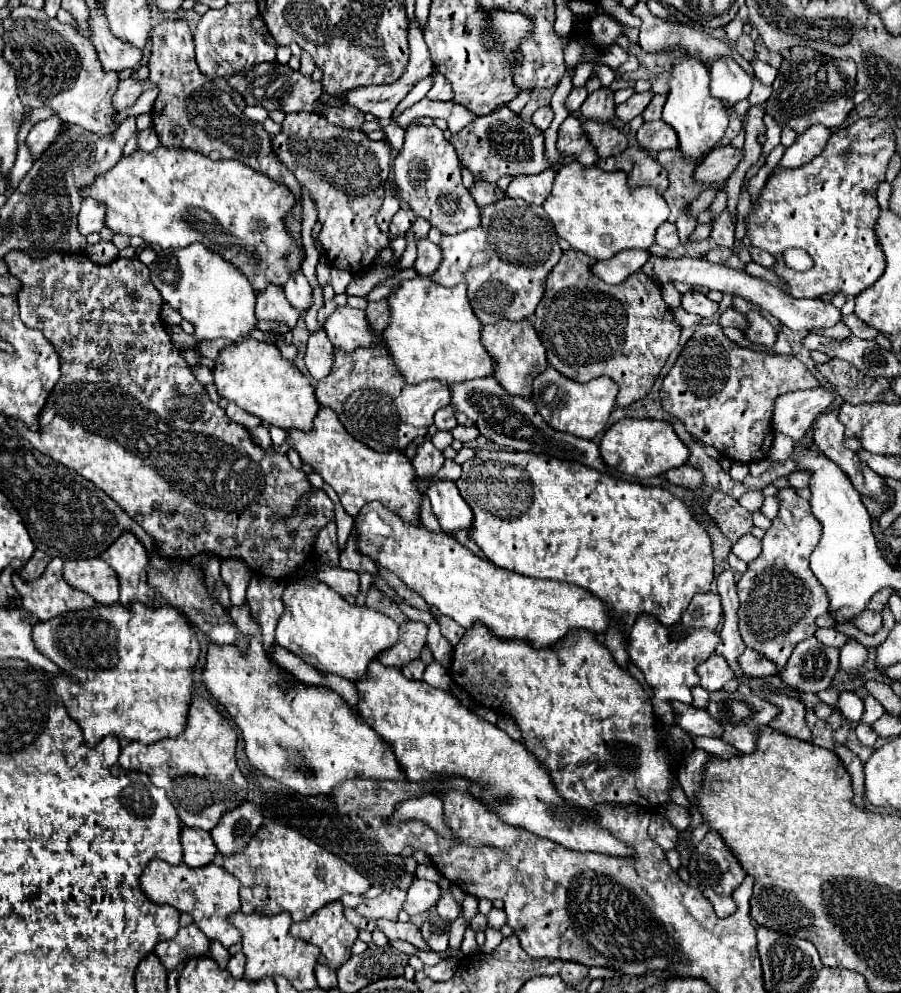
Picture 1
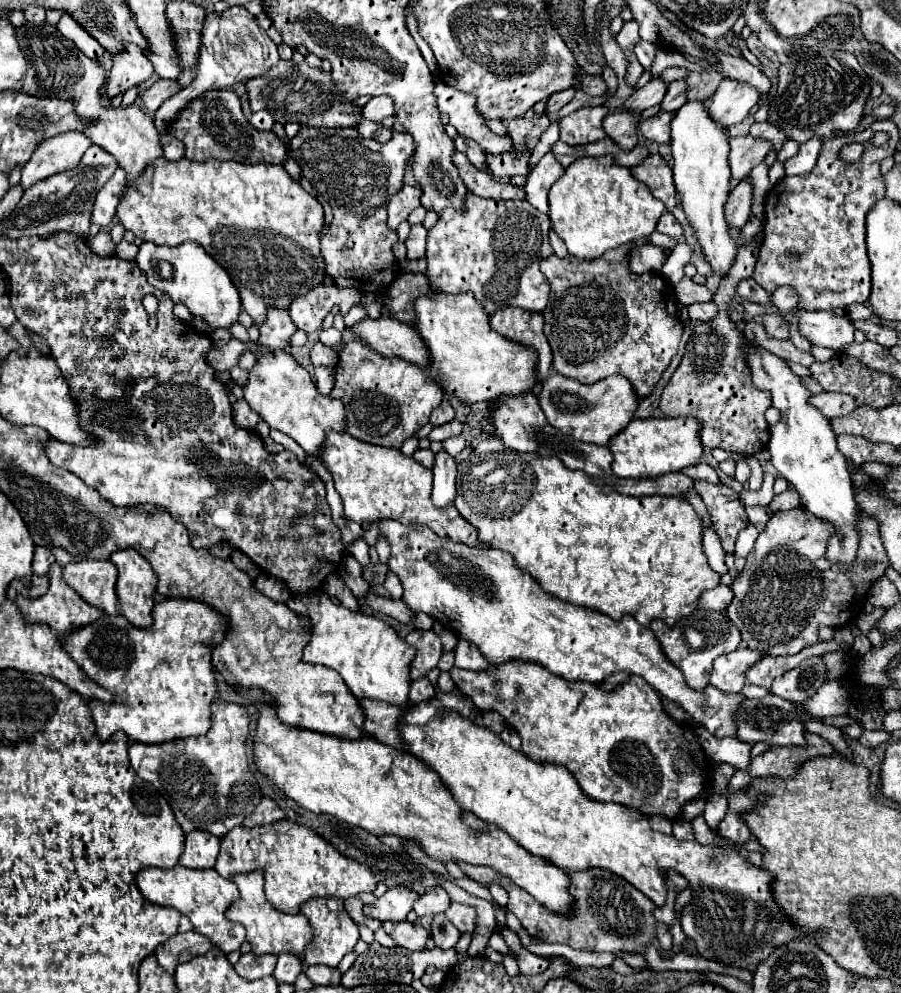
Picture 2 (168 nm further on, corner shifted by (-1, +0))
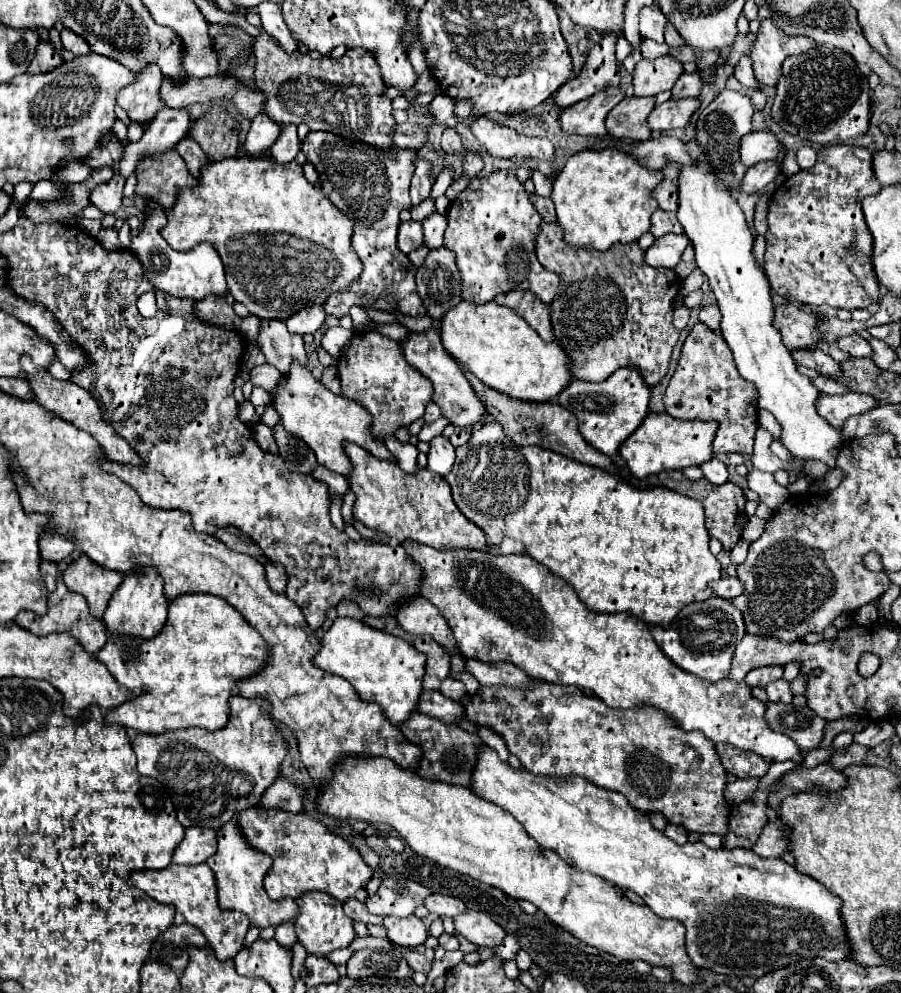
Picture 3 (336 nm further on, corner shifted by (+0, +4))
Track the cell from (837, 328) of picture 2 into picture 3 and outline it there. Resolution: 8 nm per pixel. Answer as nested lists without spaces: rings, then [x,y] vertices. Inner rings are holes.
[[[842,335],[842,337],[838,337],[836,339],[836,345],[842,349],[842,351],[846,351],[846,353],[850,353],[852,357],[872,357],[872,347],[868,345],[868,341],[866,339],[862,339],[860,335]]]

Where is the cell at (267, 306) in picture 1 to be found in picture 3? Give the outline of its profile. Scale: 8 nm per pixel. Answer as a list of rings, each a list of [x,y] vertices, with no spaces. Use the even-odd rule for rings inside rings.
[[[262,319],[260,333],[258,333],[254,345],[264,353],[266,361],[272,367],[276,367],[282,375],[286,375],[286,371],[290,369],[290,363],[294,359],[300,361],[302,365],[306,365],[302,337],[290,333],[282,319]]]

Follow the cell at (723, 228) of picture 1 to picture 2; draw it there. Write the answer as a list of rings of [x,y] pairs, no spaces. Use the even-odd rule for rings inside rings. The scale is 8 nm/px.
[[[747,177],[731,191],[729,201],[725,203],[725,217],[733,229],[739,229],[747,223],[751,215],[751,203],[753,203],[753,183]]]

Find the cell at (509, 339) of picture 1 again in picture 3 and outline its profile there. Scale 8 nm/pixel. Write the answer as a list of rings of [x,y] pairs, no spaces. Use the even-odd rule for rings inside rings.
[[[510,291],[496,297],[500,305],[514,309],[544,341],[554,341],[554,333],[550,327],[548,305],[544,305],[534,293],[528,291]]]

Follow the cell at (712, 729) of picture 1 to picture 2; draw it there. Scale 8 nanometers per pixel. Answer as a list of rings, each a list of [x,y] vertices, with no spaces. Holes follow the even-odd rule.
[[[703,729],[703,735],[699,735],[699,745],[703,747],[707,759],[711,763],[727,763],[735,769],[747,771],[751,763],[751,745],[743,743],[735,737],[723,737],[717,739],[709,731]]]

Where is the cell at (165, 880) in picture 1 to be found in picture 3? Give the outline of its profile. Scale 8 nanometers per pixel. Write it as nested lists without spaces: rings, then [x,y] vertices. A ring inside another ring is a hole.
[[[202,863],[202,865],[168,865],[166,869],[142,869],[142,871],[134,871],[130,873],[128,881],[142,889],[148,897],[160,901],[160,903],[168,903],[174,905],[178,913],[182,913],[186,917],[186,921],[194,927],[198,927],[202,931],[202,935],[206,937],[208,945],[214,949],[216,957],[222,961],[234,959],[236,953],[240,951],[246,931],[248,931],[248,919],[242,913],[222,913],[220,905],[218,905],[218,891],[216,891],[216,877],[214,871]]]

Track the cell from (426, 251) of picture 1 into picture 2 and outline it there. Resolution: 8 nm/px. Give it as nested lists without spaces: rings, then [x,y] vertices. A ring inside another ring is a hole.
[[[411,225],[411,233],[405,241],[407,259],[425,257],[425,241],[427,241],[427,229],[423,225]]]

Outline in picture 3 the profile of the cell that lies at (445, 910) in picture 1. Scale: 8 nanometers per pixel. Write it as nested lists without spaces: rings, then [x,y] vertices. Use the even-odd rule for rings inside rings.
[[[468,909],[454,917],[454,925],[458,935],[474,945],[498,945],[504,939],[504,929],[484,911]]]

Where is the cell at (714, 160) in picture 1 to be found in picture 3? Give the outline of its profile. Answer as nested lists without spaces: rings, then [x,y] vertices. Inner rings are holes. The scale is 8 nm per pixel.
[[[752,131],[742,137],[740,161],[746,167],[776,159],[778,155],[780,155],[780,141],[772,131]]]

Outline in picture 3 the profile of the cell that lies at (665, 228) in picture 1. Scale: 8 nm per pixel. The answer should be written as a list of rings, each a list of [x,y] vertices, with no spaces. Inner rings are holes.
[[[656,209],[656,211],[654,211],[650,231],[654,233],[654,237],[662,237],[662,235],[666,235],[666,233],[676,233],[676,235],[684,233],[684,231],[682,231],[682,225],[678,223],[676,213],[662,211],[662,209]]]

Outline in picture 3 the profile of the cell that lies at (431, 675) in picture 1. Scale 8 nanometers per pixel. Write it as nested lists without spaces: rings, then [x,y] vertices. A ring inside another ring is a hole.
[[[448,677],[448,679],[442,681],[442,685],[440,685],[440,693],[446,695],[446,697],[450,697],[450,699],[454,699],[454,701],[460,701],[460,695],[464,695],[466,689],[464,689],[464,685],[462,685],[460,681],[454,681],[454,679]]]

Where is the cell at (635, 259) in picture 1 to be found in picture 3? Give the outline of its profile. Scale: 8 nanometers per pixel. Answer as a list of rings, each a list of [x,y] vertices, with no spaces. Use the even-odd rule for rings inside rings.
[[[668,233],[660,239],[656,239],[644,255],[644,261],[650,263],[650,267],[664,267],[664,269],[672,269],[676,263],[680,263],[680,255],[686,249],[690,241],[686,239],[686,235],[674,235]]]

